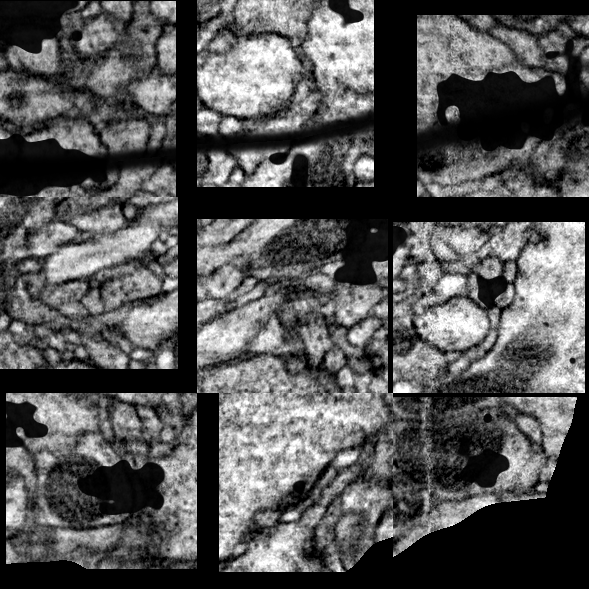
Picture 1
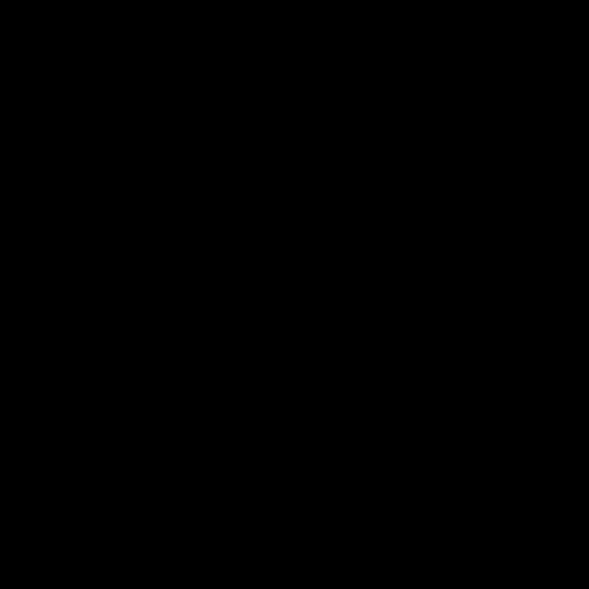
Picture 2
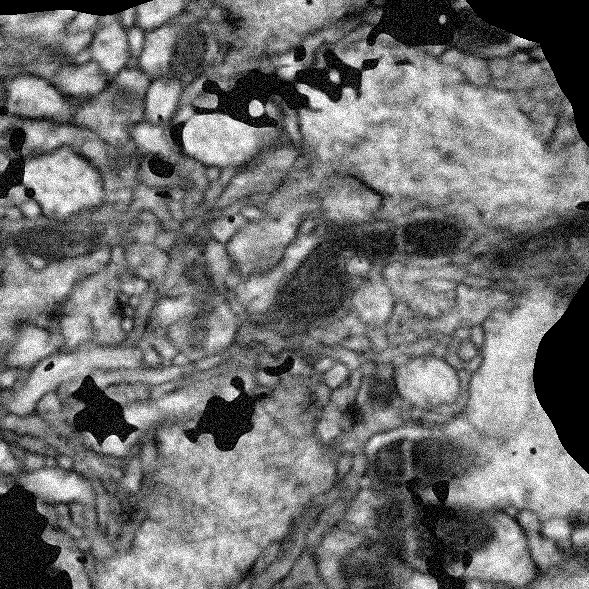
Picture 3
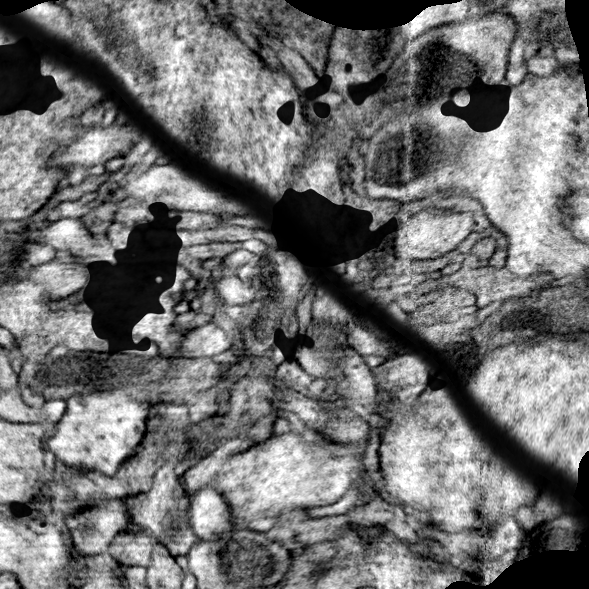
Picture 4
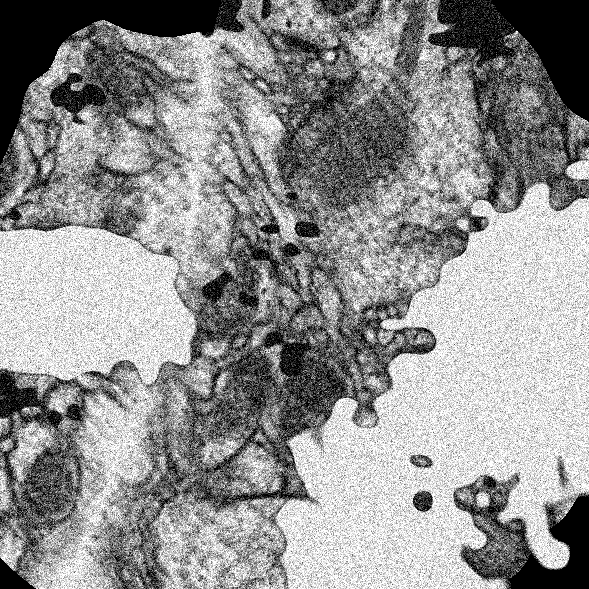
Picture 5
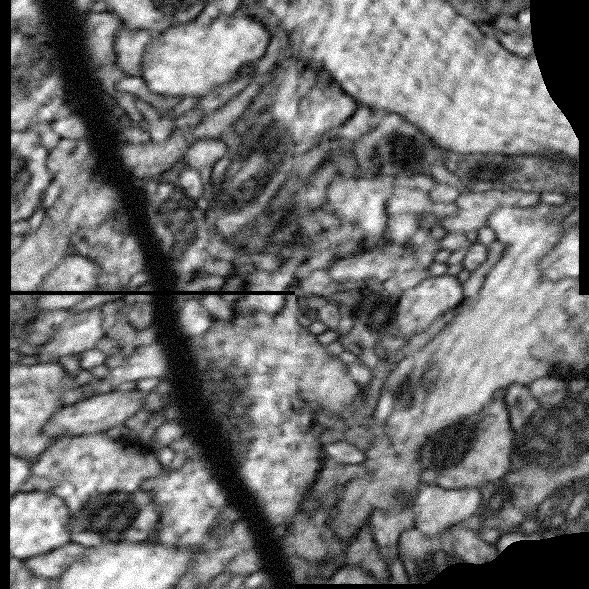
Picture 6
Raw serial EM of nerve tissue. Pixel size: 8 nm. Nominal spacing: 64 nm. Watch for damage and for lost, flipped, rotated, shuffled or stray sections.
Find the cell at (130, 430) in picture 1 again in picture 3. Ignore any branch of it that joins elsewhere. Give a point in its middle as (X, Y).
(85, 517)

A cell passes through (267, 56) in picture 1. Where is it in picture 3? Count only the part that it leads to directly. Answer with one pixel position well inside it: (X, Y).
(219, 132)

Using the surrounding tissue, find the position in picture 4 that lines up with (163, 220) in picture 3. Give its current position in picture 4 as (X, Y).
(224, 378)

